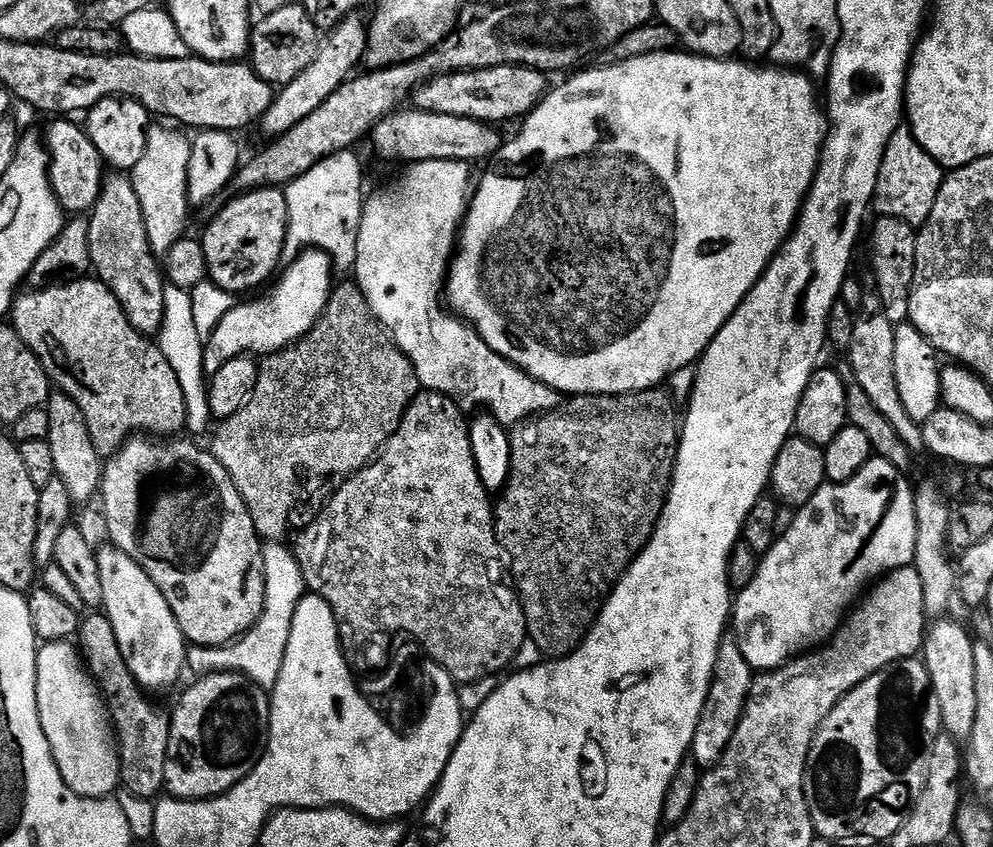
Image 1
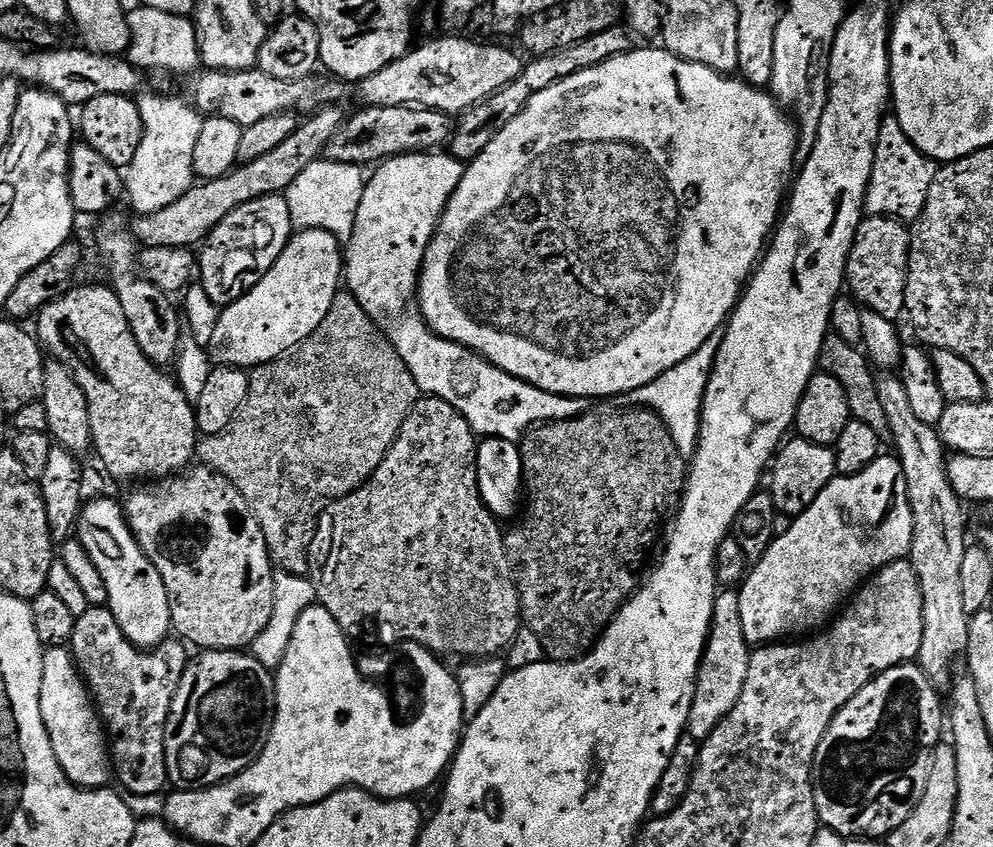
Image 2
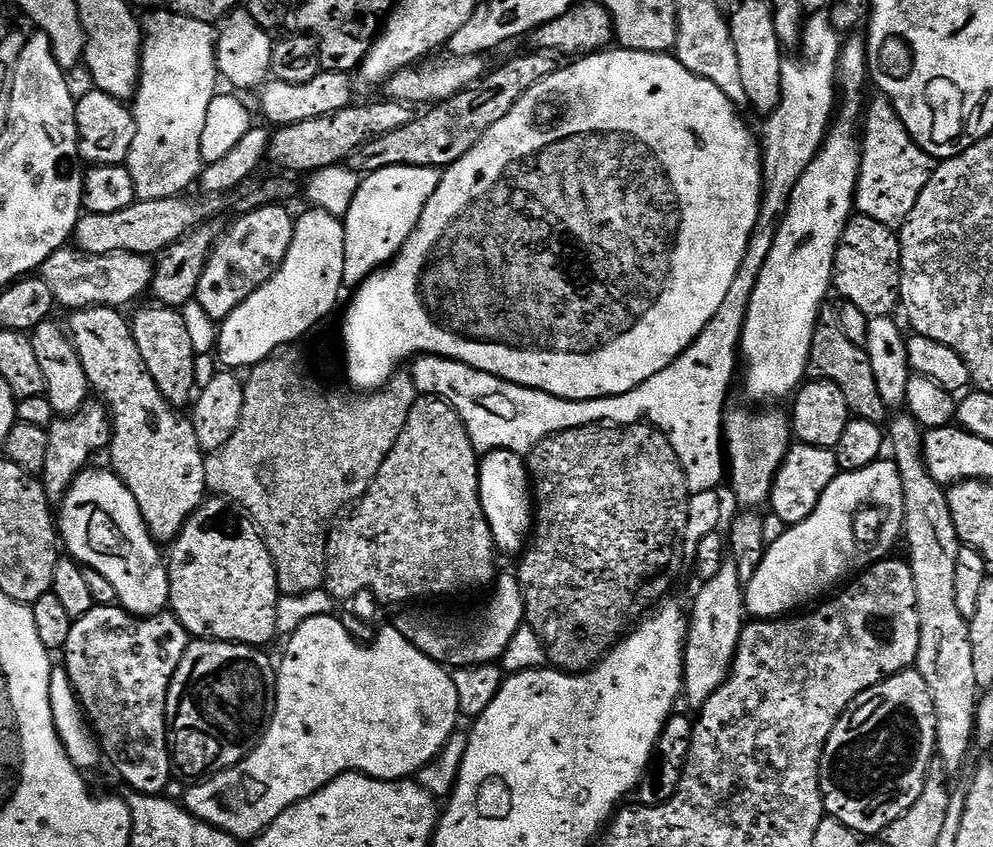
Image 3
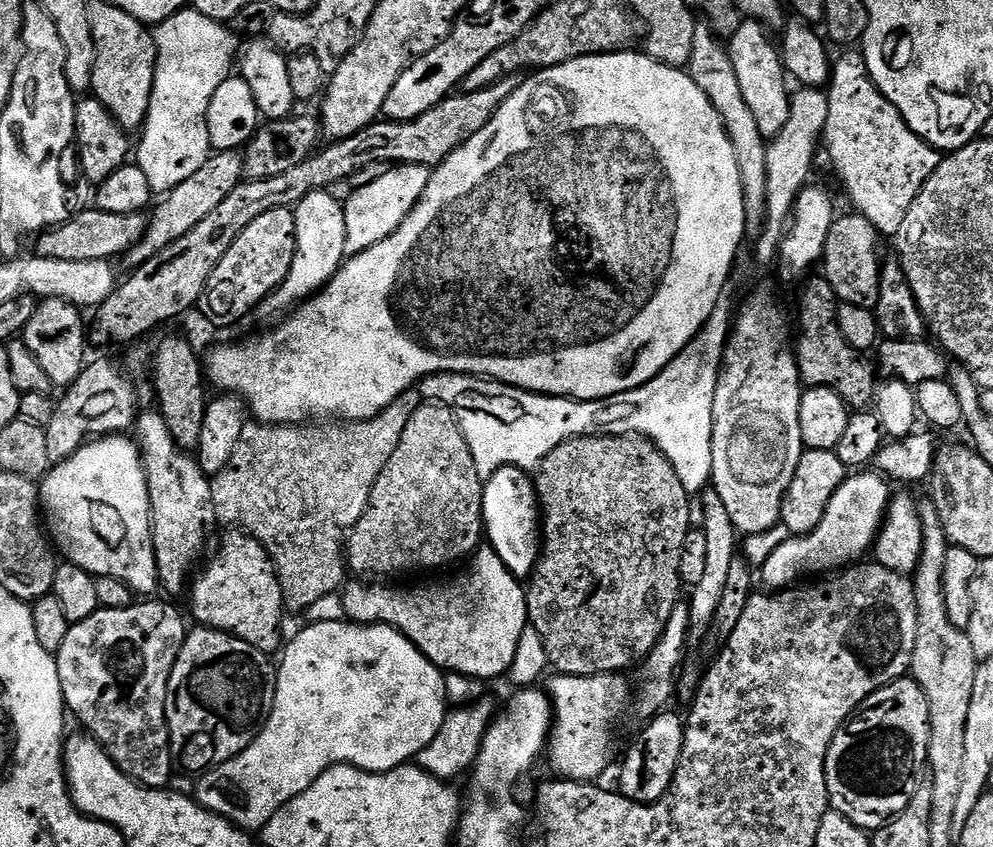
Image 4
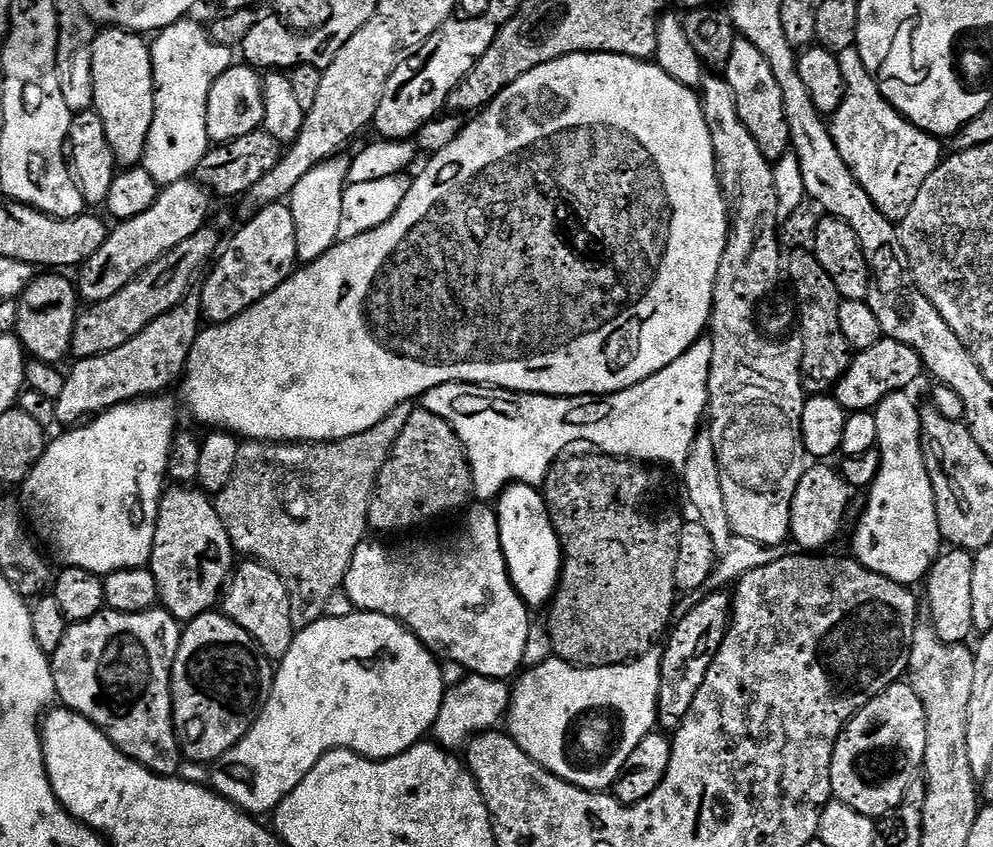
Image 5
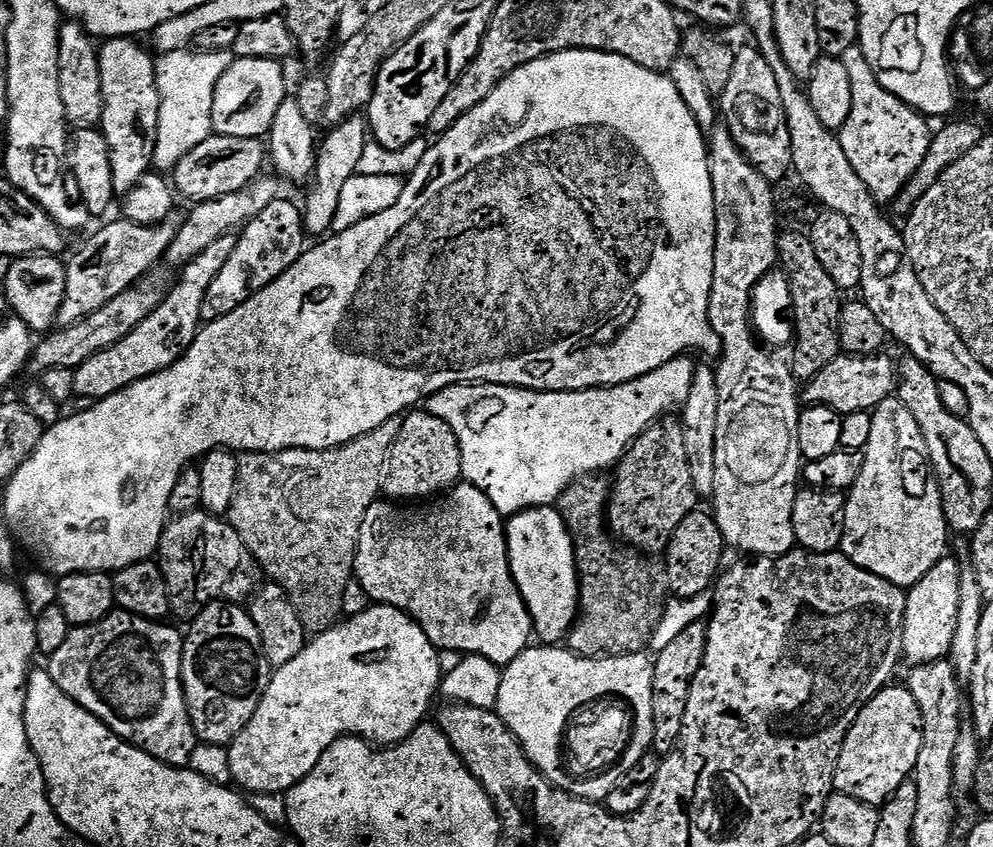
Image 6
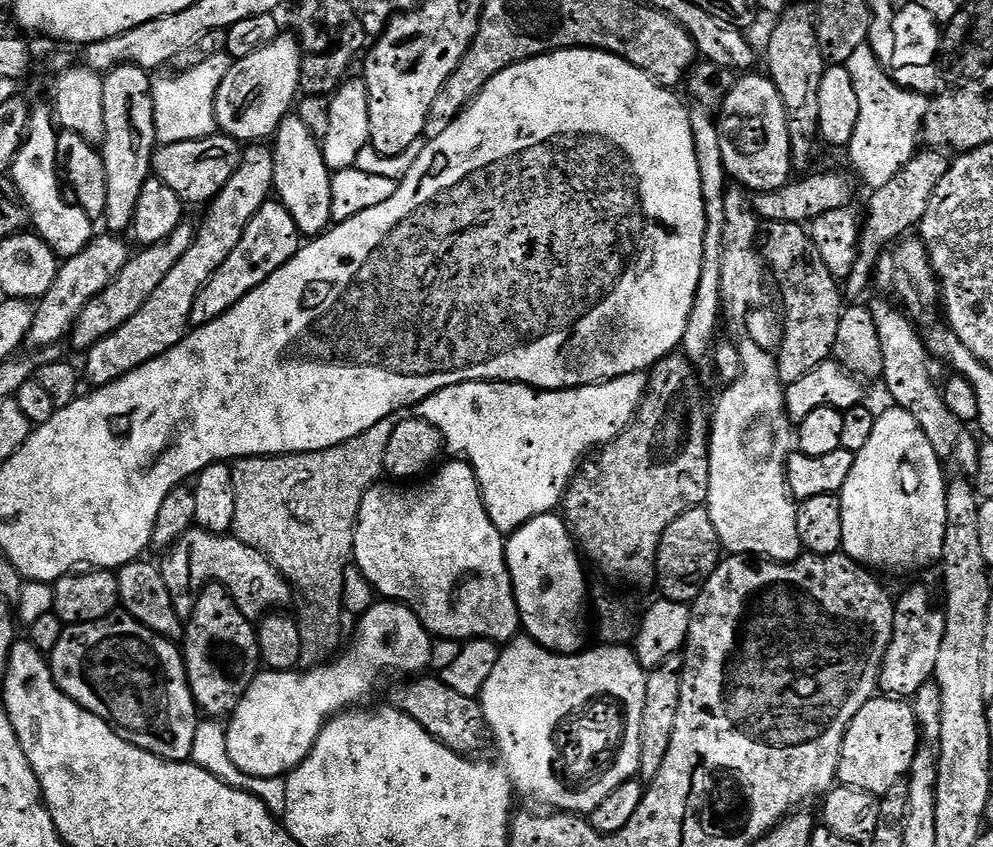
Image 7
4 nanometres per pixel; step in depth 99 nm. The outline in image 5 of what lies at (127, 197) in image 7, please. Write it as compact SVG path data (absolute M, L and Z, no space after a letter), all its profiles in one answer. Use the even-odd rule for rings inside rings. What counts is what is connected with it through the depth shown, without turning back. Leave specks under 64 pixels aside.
M101 27L94 38L92 65L92 108L102 118L102 126L106 126L110 150L114 150L114 158L121 169L137 167L144 159L146 138L154 122L156 105L156 83L149 41L141 33L129 32L127 28Z

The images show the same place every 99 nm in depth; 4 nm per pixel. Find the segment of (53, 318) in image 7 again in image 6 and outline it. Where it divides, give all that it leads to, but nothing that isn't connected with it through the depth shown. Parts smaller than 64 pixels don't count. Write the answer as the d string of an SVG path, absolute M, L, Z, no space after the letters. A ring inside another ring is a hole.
M117 218L113 224L100 228L76 253L66 267L66 298L56 315L59 327L74 326L82 318L102 310L106 302L118 298L131 284L137 284L165 259L170 242L176 237L177 221L169 218L154 226L138 226L134 222Z

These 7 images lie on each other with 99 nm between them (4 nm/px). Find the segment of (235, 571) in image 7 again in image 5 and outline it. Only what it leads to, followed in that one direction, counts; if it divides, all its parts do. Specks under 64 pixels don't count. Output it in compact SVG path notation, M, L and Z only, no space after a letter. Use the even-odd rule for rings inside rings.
M169 487L160 498L150 561L164 611L177 618L191 618L201 612L213 611L234 571L232 556L230 534L226 534L222 518L218 518L215 503L195 487Z

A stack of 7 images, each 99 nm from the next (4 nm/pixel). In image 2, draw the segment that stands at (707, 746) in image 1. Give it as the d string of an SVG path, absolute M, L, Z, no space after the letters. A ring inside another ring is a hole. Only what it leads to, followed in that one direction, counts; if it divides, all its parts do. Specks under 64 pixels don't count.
M736 590L721 591L714 602L712 625L708 631L704 656L698 666L694 702L688 715L687 735L702 742L720 722L728 719L730 710L734 710L734 706L738 706L738 698L742 698L742 686L746 686L749 655L750 646L742 630L740 593Z

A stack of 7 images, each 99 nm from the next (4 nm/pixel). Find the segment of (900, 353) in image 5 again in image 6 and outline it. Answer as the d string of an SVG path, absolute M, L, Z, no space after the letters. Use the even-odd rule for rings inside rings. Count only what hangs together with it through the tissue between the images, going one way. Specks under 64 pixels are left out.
M841 354L830 362L817 374L814 379L807 381L802 392L802 400L805 405L824 404L827 408L846 417L855 412L872 412L873 409L886 398L891 397L896 390L898 379L898 364L891 360L888 354L874 356L850 356Z

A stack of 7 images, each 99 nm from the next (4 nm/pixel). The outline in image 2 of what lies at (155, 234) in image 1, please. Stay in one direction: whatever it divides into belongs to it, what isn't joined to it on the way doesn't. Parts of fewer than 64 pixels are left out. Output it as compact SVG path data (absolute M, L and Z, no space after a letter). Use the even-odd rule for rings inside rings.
M143 96L138 100L144 123L142 142L138 154L134 154L134 162L130 162L123 173L126 200L140 216L166 210L166 206L178 202L182 194L194 187L197 179L194 146L198 146L198 134L202 134L205 122L205 117L191 103L167 100L164 96Z

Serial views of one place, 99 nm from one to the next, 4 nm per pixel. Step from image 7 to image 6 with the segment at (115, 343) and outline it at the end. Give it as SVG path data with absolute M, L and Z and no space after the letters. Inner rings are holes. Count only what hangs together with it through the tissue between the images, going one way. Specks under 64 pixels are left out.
M229 234L218 238L214 246L206 246L198 258L179 269L171 290L166 298L152 314L146 317L122 342L94 354L94 358L86 358L80 368L75 369L75 395L85 396L88 402L105 400L126 386L146 378L150 374L158 374L166 370L196 340L196 333L202 327L202 298L206 298L206 290L210 290L210 282L218 278L218 270L226 266L230 253L234 251L236 236Z

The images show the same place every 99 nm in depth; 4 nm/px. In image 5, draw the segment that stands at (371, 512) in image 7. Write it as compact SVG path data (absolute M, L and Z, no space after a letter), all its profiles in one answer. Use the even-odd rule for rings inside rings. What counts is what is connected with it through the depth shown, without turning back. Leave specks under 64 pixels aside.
M484 502L474 504L467 509L464 532L441 544L408 544L405 548L387 548L384 544L371 542L360 544L358 550L354 550L342 590L350 598L353 609L394 618L403 628L410 629L441 661L458 662L465 673L474 676L508 680L522 668L520 663L532 632L532 624L528 621L530 609L512 585L495 507Z

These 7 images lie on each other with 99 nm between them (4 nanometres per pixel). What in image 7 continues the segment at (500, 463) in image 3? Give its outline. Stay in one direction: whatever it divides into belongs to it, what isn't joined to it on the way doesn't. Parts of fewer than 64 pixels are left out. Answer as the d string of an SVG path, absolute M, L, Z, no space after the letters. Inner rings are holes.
M559 515L539 516L507 537L508 569L520 607L522 628L544 648L575 654L584 644L584 568L567 523Z

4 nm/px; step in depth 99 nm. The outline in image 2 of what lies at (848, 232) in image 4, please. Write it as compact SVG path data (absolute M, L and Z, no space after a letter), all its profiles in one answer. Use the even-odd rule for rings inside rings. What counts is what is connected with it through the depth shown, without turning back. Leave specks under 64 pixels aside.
M868 216L861 219L852 249L848 255L848 271L846 273L846 288L853 300L867 311L882 314L882 318L893 322L899 321L899 316L905 315L906 282L908 281L908 245L910 232L901 221L890 216Z

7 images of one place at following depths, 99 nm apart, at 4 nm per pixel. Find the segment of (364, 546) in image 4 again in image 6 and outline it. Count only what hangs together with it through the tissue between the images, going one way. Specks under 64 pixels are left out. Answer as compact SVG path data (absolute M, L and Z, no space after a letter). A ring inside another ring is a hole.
M412 410L404 416L402 430L382 466L380 491L392 502L424 502L461 483L461 466L462 454L454 430L427 410Z

